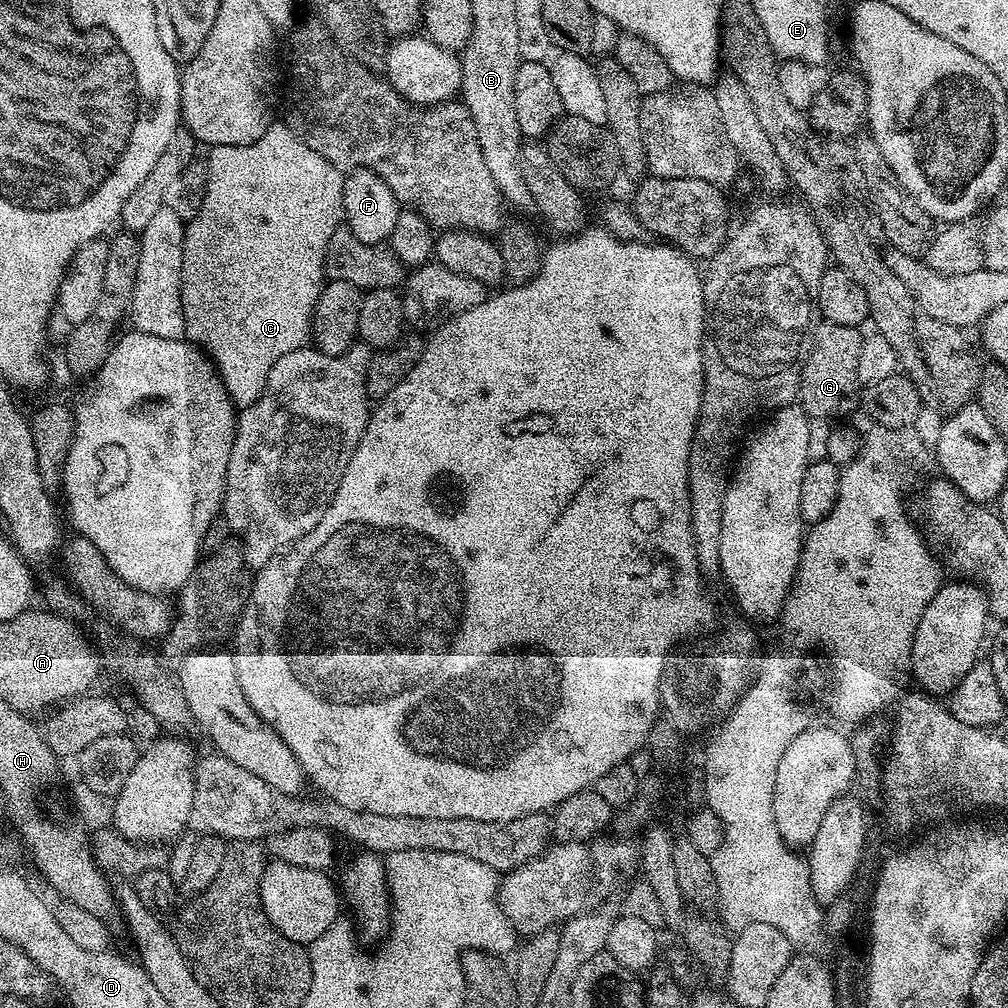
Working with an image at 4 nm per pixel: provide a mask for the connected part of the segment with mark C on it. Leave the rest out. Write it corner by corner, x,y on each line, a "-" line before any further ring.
283,122
269,124
266,134
262,134
262,138
258,138
252,144
235,144
234,146
217,144
209,152
212,153
206,157
208,181
206,182
206,194
202,198
202,210
198,210
193,220
187,221
184,230
182,282
180,283
184,336
193,345
199,346
207,353
218,373
220,383
224,385
224,391
228,393
233,405
243,410
249,408
264,393
264,387
268,384
268,375
274,362
278,362
278,358
286,358
286,354
305,347
309,343
312,335
312,311
326,283
324,255
334,230
341,227
344,218
344,203
342,202
344,176
341,169
333,166
326,158
322,158
322,154
310,150
310,146
303,144

